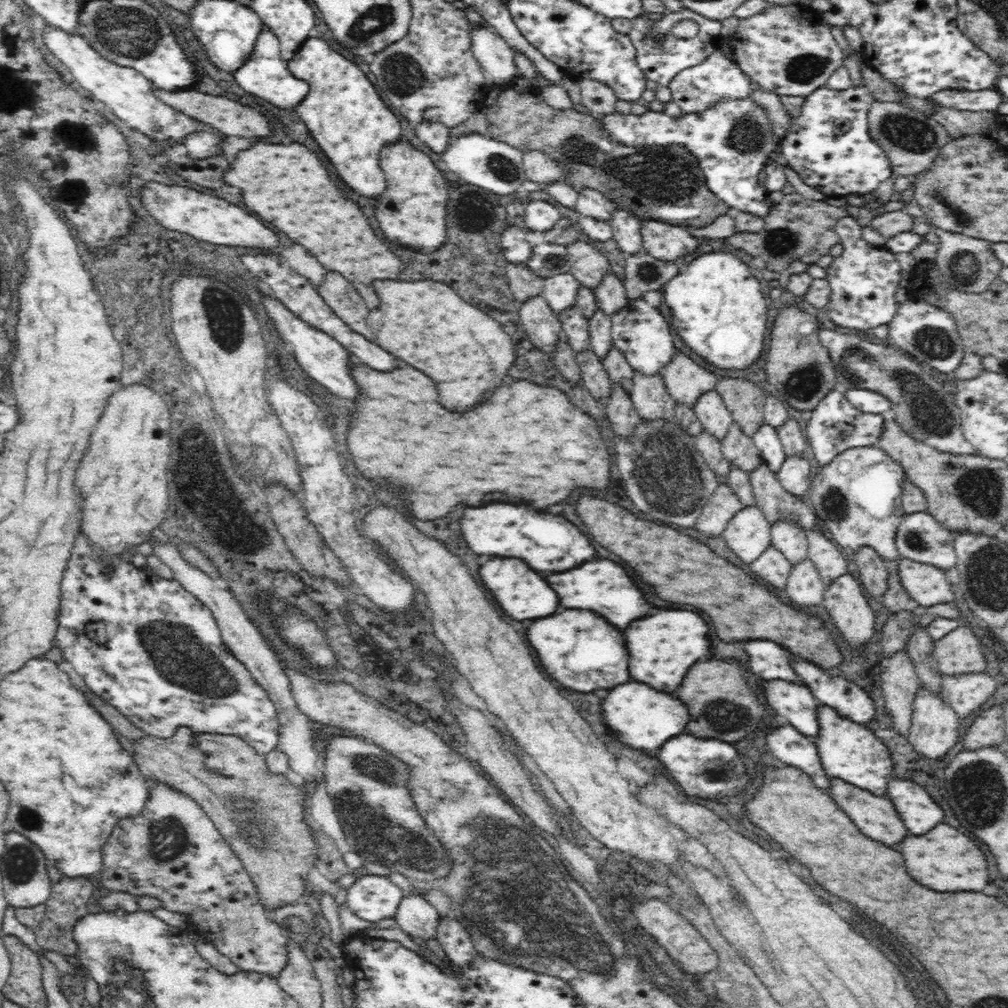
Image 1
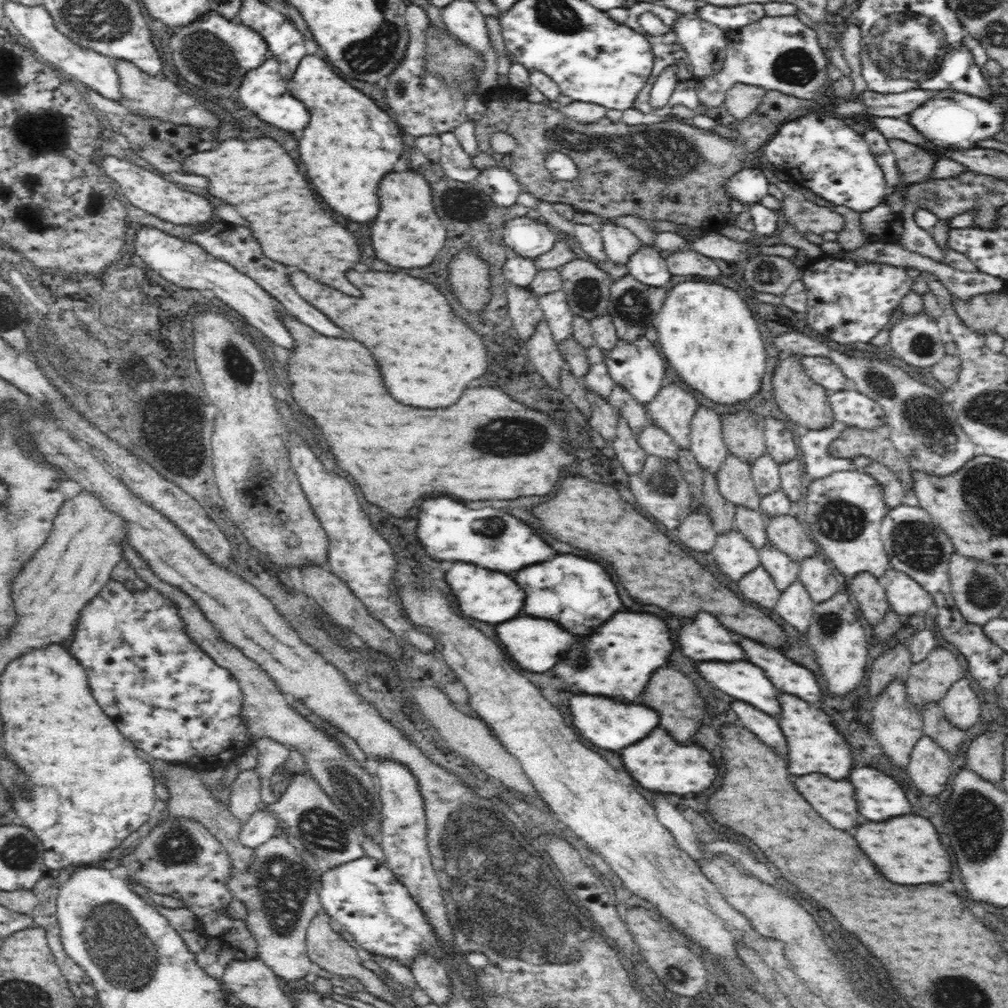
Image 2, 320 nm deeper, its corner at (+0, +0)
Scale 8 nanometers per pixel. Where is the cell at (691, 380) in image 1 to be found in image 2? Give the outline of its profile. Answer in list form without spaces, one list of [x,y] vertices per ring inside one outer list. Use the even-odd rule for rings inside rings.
[[[675,383],[663,386],[645,405],[648,419],[663,428],[679,448],[691,444],[691,424],[698,407],[694,395]]]

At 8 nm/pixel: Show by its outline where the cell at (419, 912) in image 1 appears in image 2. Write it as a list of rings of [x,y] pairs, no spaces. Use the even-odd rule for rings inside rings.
[[[422,952],[411,962],[411,972],[423,994],[437,1005],[446,1004],[452,998],[452,983],[448,968],[437,958]]]

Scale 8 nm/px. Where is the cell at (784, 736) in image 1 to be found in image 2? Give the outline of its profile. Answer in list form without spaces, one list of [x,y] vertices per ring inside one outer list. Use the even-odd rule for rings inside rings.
[[[740,700],[732,702],[730,707],[738,716],[738,724],[753,732],[761,742],[772,747],[782,758],[787,756],[788,741],[786,741],[776,717]]]

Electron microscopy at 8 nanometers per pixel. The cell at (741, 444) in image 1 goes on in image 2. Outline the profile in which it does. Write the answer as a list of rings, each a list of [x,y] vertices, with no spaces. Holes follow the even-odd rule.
[[[728,454],[716,472],[720,494],[737,507],[759,510],[760,499],[756,494],[751,475],[751,463]]]

